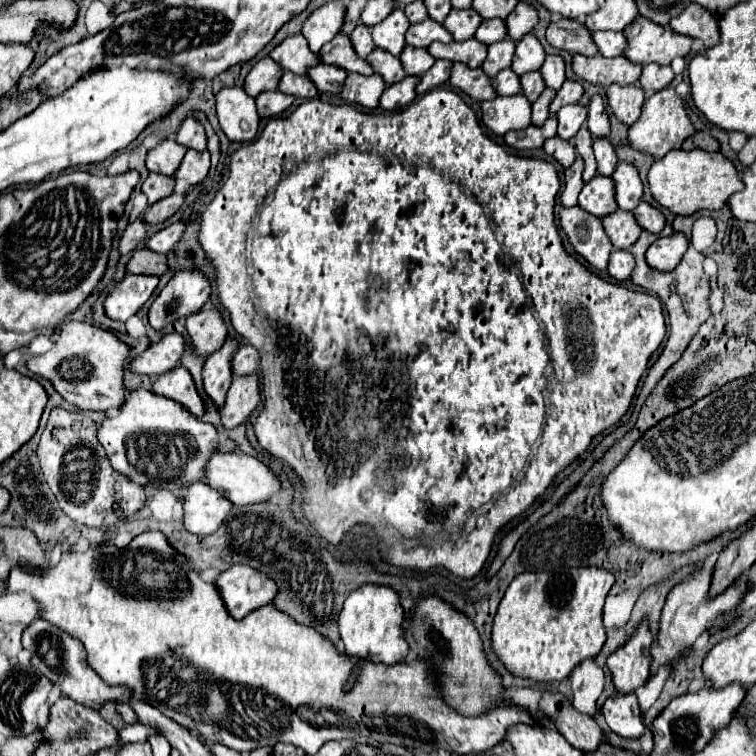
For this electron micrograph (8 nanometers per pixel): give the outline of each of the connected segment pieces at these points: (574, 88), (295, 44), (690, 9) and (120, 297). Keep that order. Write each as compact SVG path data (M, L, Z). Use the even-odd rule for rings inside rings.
M567 80L567 82L561 86L561 90L557 92L557 96L555 96L555 100L551 102L551 106L549 106L551 116L557 114L557 110L559 110L561 106L579 102L581 96L583 96L583 84L581 84L581 82L575 82L575 80Z
M289 36L285 38L271 54L269 54L281 68L287 68L295 74L305 74L307 68L319 64L317 54L311 52L307 40L303 36Z
M691 2L679 16L675 16L669 22L669 28L691 38L701 38L707 48L719 42L717 20L713 20L713 16L709 16L709 12L705 12L705 8L701 8L697 2Z
M127 274L125 280L107 296L105 312L113 320L127 322L137 310L149 300L159 284L159 276L131 276Z

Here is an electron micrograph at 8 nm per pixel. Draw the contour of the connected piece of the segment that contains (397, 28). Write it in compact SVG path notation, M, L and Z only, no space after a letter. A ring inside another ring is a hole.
M395 8L383 22L371 28L371 34L379 48L385 48L387 52L399 56L401 48L405 48L407 28L409 28L409 20L405 20L405 12L401 8Z

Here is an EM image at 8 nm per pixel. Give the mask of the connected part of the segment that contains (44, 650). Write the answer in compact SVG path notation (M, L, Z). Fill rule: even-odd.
M33 620L23 630L23 648L31 652L31 664L57 686L61 686L61 692L75 702L81 702L89 708L99 708L107 700L121 700L121 696L127 692L125 686L109 686L105 680L87 664L85 648L77 638L71 638L67 632L61 632L57 626L49 624L47 620Z

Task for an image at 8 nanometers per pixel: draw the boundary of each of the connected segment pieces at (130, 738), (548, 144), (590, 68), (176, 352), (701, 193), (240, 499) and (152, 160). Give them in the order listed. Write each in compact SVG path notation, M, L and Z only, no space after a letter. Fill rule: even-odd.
M133 724L133 726L125 726L119 730L121 734L121 744L127 744L127 742L143 742L147 740L149 734L155 734L155 728L151 726L143 726L143 724Z
M553 136L553 138L545 140L543 148L545 148L547 156L551 156L551 158L559 160L559 162L563 164L563 168L569 168L569 166L573 164L575 156L577 156L577 152L575 152L573 144L571 144L571 142L567 142L567 140L561 140L559 136Z
M597 54L591 58L573 56L573 70L575 70L575 74L579 74L583 80L587 80L591 84L631 86L631 84L637 84L637 80L641 78L643 66L633 64L631 60L625 60L625 56L609 60L601 54Z
M179 332L165 334L157 344L151 344L139 358L135 358L129 368L137 374L147 374L147 376L159 376L175 366L179 366L183 352L187 350L185 338Z
M693 148L693 150L673 150L673 152L667 152L661 160L655 160L651 170L649 170L649 186L651 186L651 192L653 196L657 198L657 202L665 208L669 208L673 214L693 214L697 210L719 210L723 208L723 204L729 200L729 196L733 192L739 192L745 184L741 184L741 176L735 168L735 164L723 156L721 152L705 152L701 148Z
M215 452L213 458L207 464L207 480L211 488L217 488L225 498L229 498L235 506L247 506L247 504L257 504L265 502L271 496L275 496L281 490L281 480L279 476L261 460L243 454L243 452Z
M163 140L147 154L147 168L151 172L159 172L165 176L173 176L185 156L187 148L181 148L175 140Z

